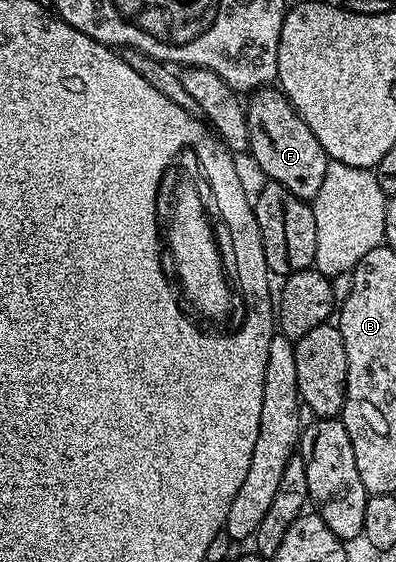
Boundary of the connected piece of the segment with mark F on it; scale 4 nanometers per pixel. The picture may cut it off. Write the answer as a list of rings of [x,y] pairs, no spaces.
[[[276,87],[257,89],[247,98],[248,126],[250,139],[248,153],[256,160],[256,165],[269,181],[276,181],[286,191],[304,201],[311,202],[322,188],[322,179],[326,175],[326,167],[330,160],[324,152],[322,143],[314,139],[314,131],[306,127],[306,123],[296,113],[295,107]]]

